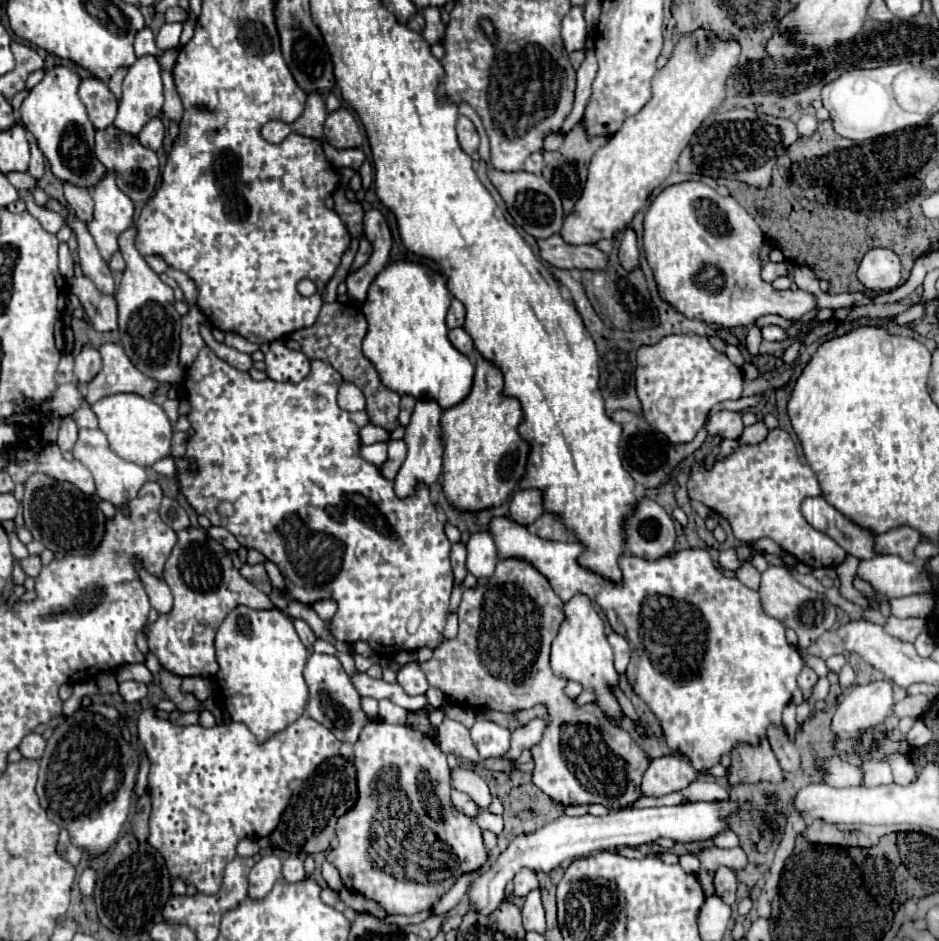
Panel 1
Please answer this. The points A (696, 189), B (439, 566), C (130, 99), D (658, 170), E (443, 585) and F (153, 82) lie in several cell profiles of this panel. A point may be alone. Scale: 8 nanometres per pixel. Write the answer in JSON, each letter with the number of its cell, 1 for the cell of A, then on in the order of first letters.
{"A":1,"B":2,"C":3,"D":4,"E":2,"F":3}

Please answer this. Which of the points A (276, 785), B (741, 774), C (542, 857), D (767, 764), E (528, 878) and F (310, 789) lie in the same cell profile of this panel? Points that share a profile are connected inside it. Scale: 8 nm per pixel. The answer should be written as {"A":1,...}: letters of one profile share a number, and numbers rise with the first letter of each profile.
{"A":1,"B":2,"C":3,"D":2,"E":4,"F":5}

